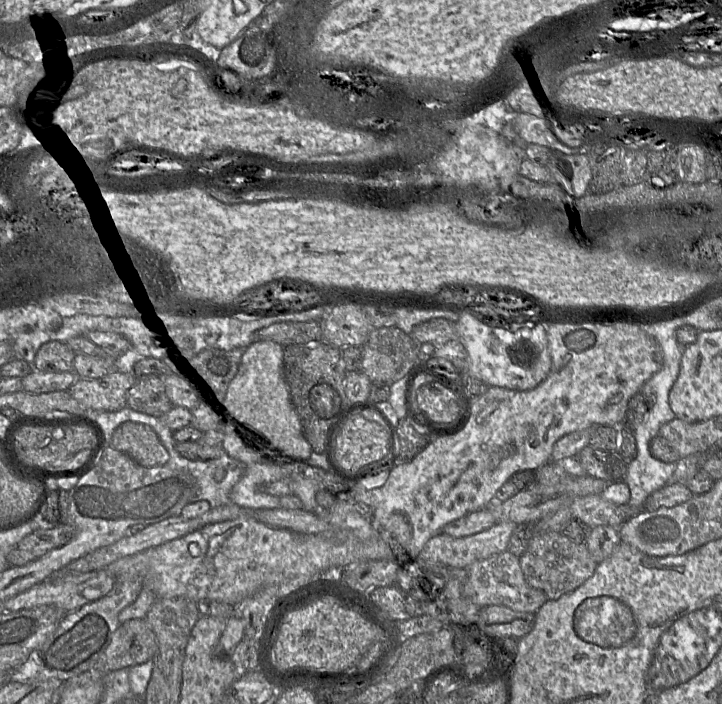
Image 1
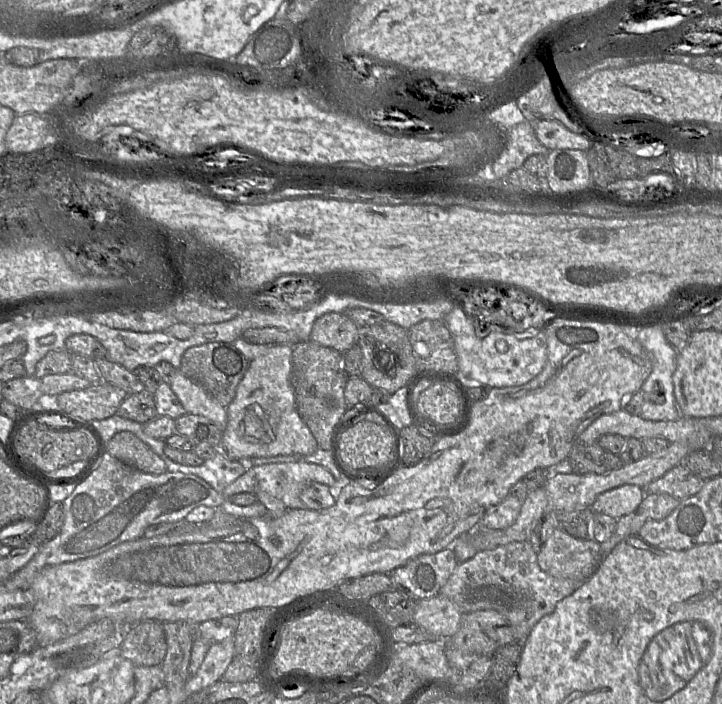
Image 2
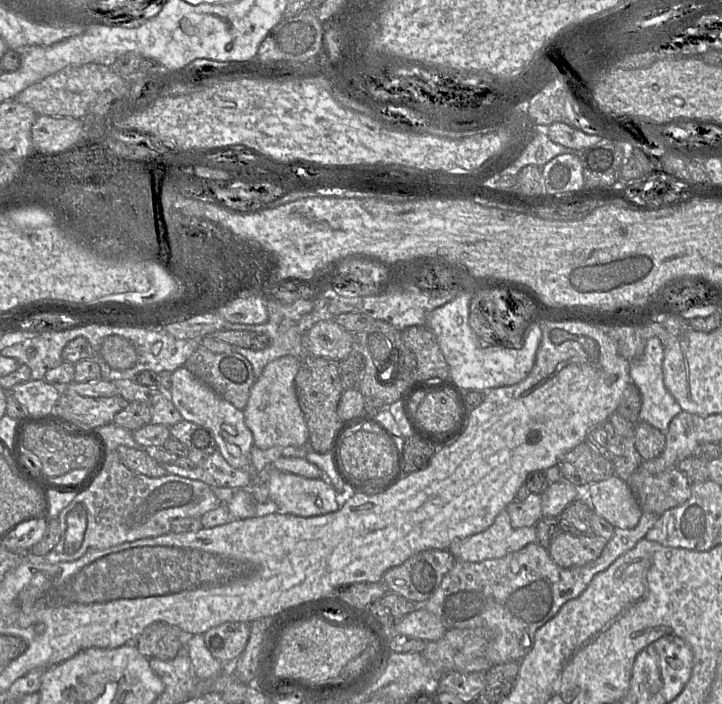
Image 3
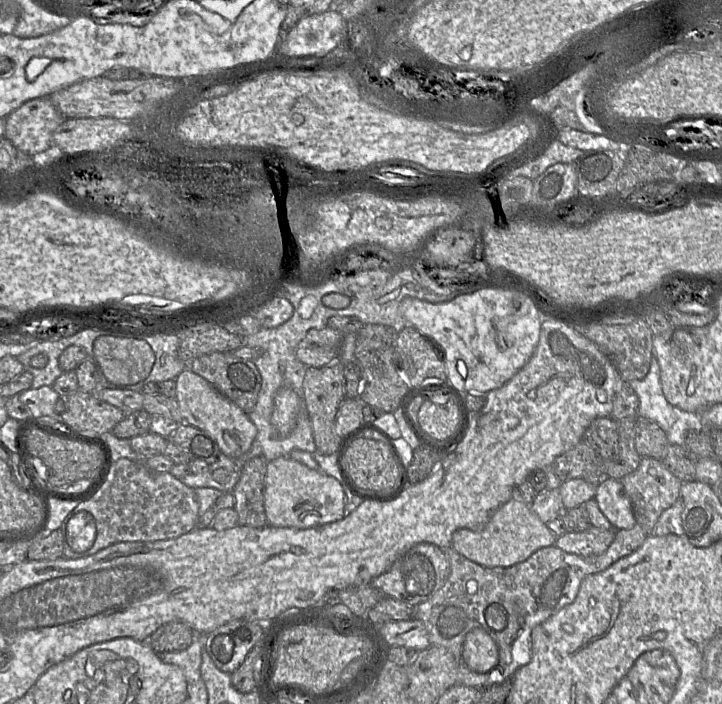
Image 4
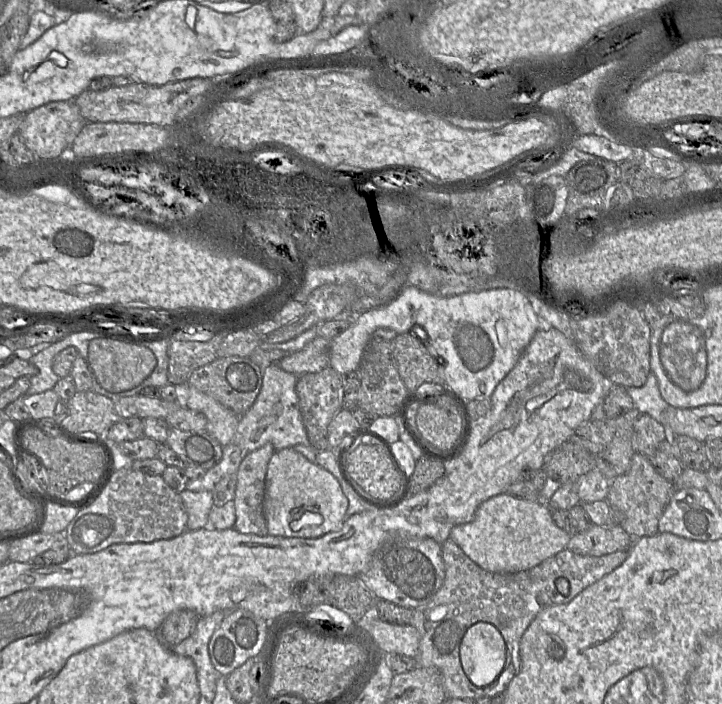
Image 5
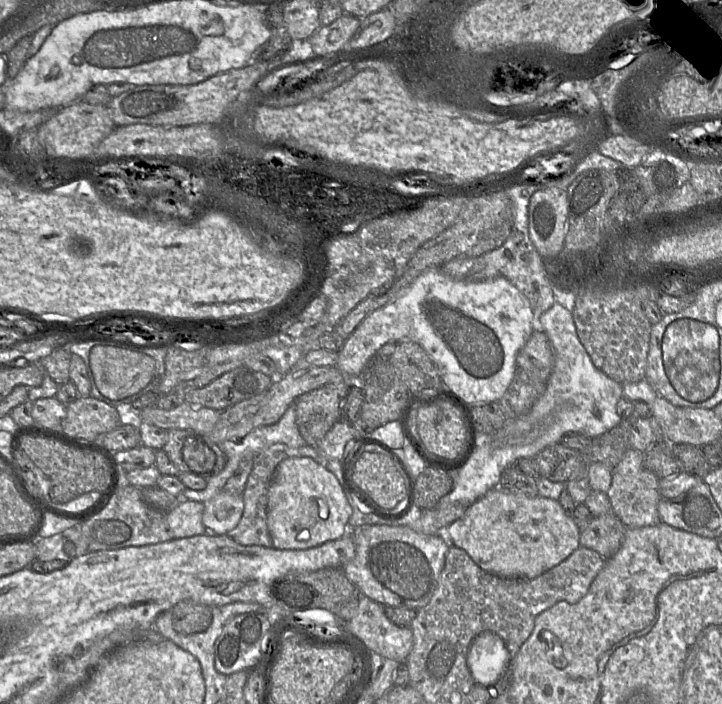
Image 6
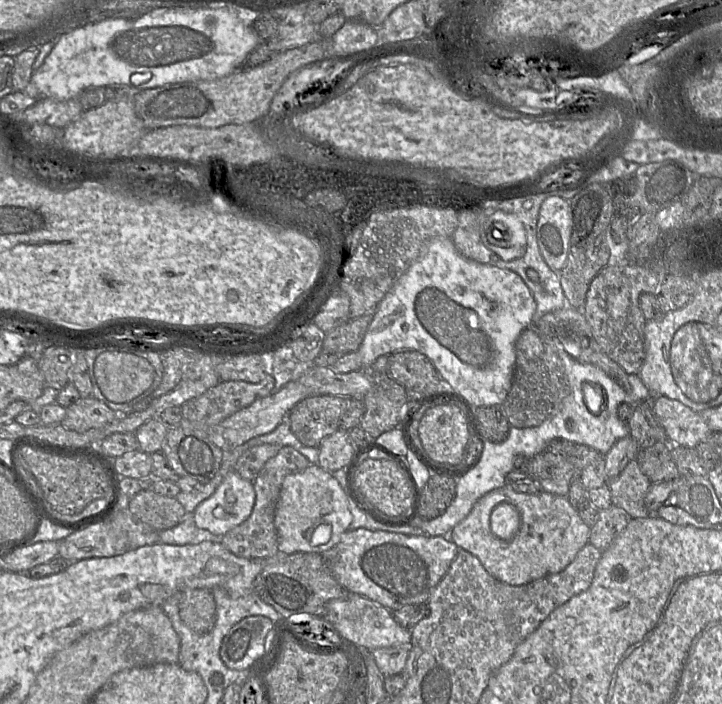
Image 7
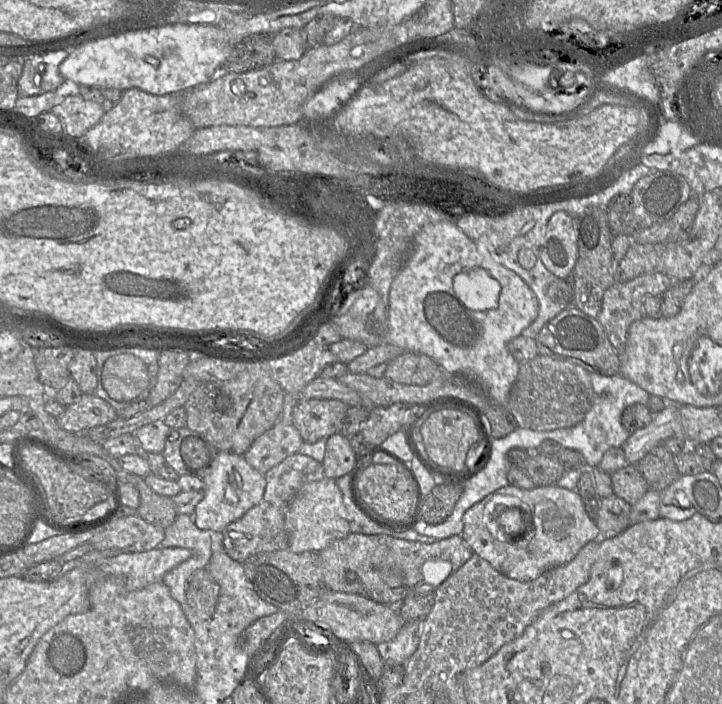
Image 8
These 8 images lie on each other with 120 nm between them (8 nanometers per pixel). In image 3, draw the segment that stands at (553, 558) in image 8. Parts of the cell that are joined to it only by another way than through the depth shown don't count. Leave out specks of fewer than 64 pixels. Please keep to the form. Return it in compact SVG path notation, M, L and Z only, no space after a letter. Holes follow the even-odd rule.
M505 509L488 529L457 540L448 550L458 561L481 562L502 558L534 542L537 542L536 527L513 527Z

